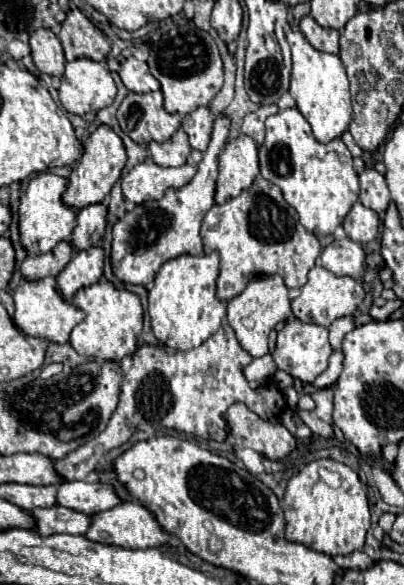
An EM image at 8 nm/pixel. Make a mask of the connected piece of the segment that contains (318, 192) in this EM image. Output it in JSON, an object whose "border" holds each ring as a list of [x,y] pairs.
{"border":[[[297,107],[283,109],[265,121],[267,135],[259,147],[261,175],[279,185],[283,197],[299,213],[303,227],[315,235],[329,235],[341,225],[351,205],[359,199],[359,179],[347,145],[337,137],[329,143],[315,141],[307,119]]]}

